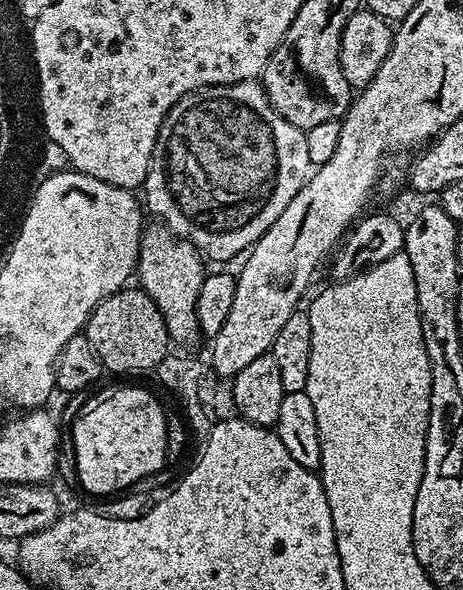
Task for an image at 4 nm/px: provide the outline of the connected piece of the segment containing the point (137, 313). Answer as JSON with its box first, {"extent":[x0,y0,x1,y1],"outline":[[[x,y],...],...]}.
{"extent":[85,285,169,375],"outline":[[[128,285],[122,291],[105,297],[87,318],[85,334],[89,345],[93,345],[97,357],[103,363],[104,372],[115,375],[143,375],[154,372],[155,367],[169,354],[169,336],[165,325],[165,319],[161,310],[150,297],[135,285]]]}

